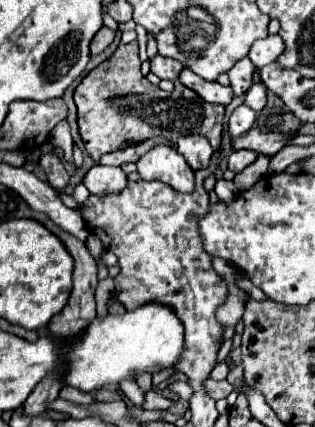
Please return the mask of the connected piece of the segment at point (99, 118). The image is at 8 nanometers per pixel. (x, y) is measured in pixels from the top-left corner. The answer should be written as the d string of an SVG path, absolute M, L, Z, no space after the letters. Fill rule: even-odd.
M135 41L129 45L121 43L105 63L83 77L75 89L75 105L85 149L95 161L99 161L103 153L125 149L153 137L163 137L175 145L183 135L203 135L209 139L213 149L219 149L221 145L225 107L203 101L195 91L179 81L171 93L151 85L141 75L139 49Z

